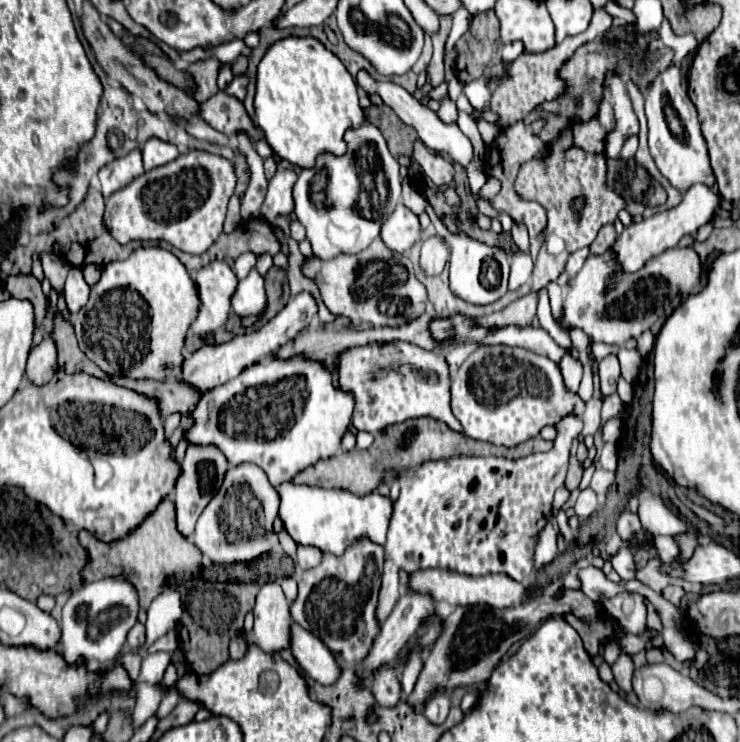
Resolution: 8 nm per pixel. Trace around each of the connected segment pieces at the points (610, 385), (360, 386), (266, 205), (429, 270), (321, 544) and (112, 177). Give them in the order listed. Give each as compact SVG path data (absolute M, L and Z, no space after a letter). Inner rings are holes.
M608 355L608 357L599 361L598 375L602 397L616 393L616 383L620 379L620 363L618 363L616 355Z
M392 341L386 345L364 345L342 353L338 383L350 391L356 401L352 425L360 431L380 431L392 423L412 417L434 417L444 421L452 431L462 433L460 421L450 411L450 375L442 357L424 351L412 343Z
M278 169L276 175L268 183L266 199L260 207L260 217L268 223L276 219L276 215L290 215L294 209L292 201L292 187L298 179L298 173L294 169Z
M434 235L422 243L420 265L426 271L426 275L440 275L448 261L450 261L450 245L446 243L444 237Z
M278 485L280 495L280 517L284 529L298 545L312 545L322 553L338 555L360 539L368 539L376 545L386 545L388 523L392 517L390 497L372 491L364 497L350 493L346 489L320 489L308 485Z
M134 149L128 155L114 159L110 165L106 165L100 171L100 183L102 183L104 197L108 197L114 191L118 191L120 187L128 185L132 179L136 179L142 173L144 173L144 167L142 167L140 149Z

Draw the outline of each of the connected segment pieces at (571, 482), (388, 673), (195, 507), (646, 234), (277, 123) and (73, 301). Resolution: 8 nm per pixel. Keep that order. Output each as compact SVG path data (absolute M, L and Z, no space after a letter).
M572 457L570 467L568 467L568 477L566 477L566 487L574 491L580 485L580 479L582 479L582 465L576 457Z
M384 665L384 669L380 669L380 673L376 673L376 677L372 677L370 689L372 689L378 705L382 705L382 707L394 707L402 699L402 689L398 683L396 669L392 669L390 665Z
M188 445L186 457L182 461L180 477L176 479L176 515L178 515L178 531L184 537L190 537L194 533L196 521L208 501L216 495L216 489L220 487L220 481L224 481L224 473L228 471L228 461L214 445Z
M696 183L696 185L688 187L688 191L682 195L680 205L626 227L624 233L618 237L618 241L612 245L612 249L616 251L618 261L622 263L624 271L628 271L628 273L638 271L650 257L656 257L662 251L676 247L684 235L696 233L702 225L710 223L716 217L716 211L720 209L722 201L724 201L724 197L718 191L714 191L712 187L708 187L704 183Z
M286 37L266 51L258 65L254 107L256 123L274 153L300 169L312 169L318 155L322 153L332 153L334 157L344 155L348 149L344 133L348 129L358 129L366 123L364 109L358 101L358 85L354 77L348 73L348 69L344 69L344 63L332 51L328 51L318 39L312 37Z
M72 269L66 279L66 305L72 315L76 315L88 301L90 285L84 281L80 269Z

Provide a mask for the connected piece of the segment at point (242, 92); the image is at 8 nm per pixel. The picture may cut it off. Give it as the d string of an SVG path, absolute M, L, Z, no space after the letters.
M238 75L238 77L228 85L228 89L224 89L224 93L226 93L226 95L232 95L232 97L236 97L236 99L240 99L240 101L244 101L244 97L246 97L246 87L248 87L248 77L246 77L246 75Z

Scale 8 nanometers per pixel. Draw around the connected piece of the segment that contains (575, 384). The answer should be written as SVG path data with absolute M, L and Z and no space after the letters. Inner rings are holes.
M566 353L560 361L560 373L564 377L564 385L568 391L572 393L578 393L578 387L580 387L580 381L582 381L582 373L584 373L584 365L578 357Z

